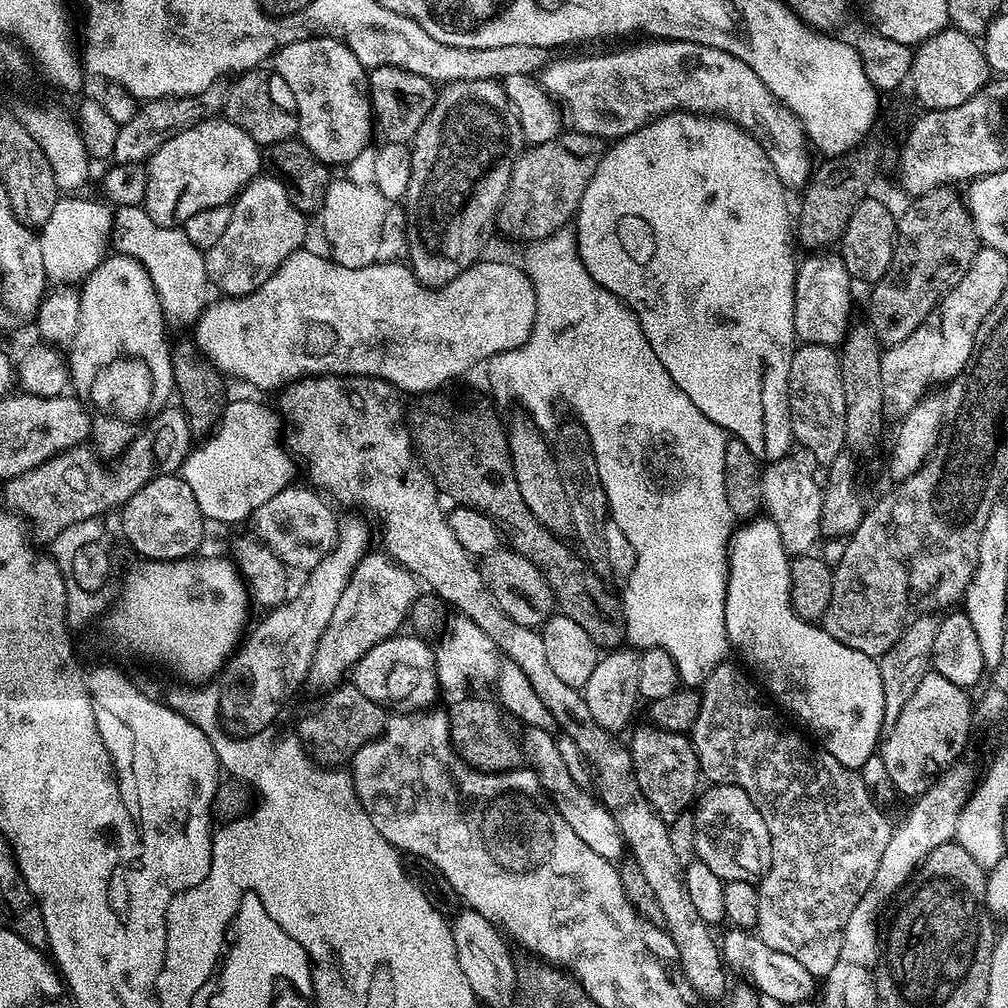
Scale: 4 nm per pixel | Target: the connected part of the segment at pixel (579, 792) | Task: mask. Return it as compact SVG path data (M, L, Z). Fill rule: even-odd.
M532 726L523 733L522 743L525 755L529 763L532 762L531 767L539 778L540 784L551 797L566 824L570 826L570 830L573 830L574 834L599 857L606 858L612 863L620 861L622 854L625 855L626 845L623 836L617 830L613 816L593 793L574 781L558 751L556 736L549 730Z

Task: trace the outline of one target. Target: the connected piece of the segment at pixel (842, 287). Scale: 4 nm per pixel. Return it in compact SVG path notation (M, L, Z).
M812 254L809 260L801 259L796 270L796 284L794 285L794 330L797 341L806 344L827 344L836 346L847 336L850 327L848 315L852 312L852 296L848 287L853 286L854 280L849 276L841 257L824 256L828 254Z

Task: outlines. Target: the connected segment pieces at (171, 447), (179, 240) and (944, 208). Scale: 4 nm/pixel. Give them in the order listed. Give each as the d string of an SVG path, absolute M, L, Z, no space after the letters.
M166 406L137 432L113 463L117 463L113 468L107 468L104 465L107 463L91 447L72 448L42 462L34 470L26 470L26 474L18 474L18 478L3 481L2 504L9 512L26 521L37 541L51 542L66 527L103 517L103 512L124 505L155 477L177 473L191 448L192 436L183 409Z
M138 204L119 205L112 218L111 247L119 254L139 261L150 274L150 282L154 282L154 290L160 299L160 305L164 311L164 318L169 329L191 329L200 318L200 313L205 307L204 284L209 283L208 272L204 268L204 252L191 244L190 239L184 233L183 227L167 228L149 218L149 214Z
M943 186L930 190L926 194L915 197L912 205L899 213L895 221L895 244L889 269L882 278L871 285L872 305L868 308L867 323L873 336L881 345L889 346L902 342L918 330L920 323L932 313L932 309L940 303L944 293L964 277L964 272L970 266L978 247L978 237L972 229L972 220L968 217L965 201L955 192L955 187Z

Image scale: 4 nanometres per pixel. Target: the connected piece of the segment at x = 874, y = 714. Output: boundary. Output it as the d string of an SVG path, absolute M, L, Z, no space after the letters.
M752 518L741 524L744 525L741 528L739 525L728 537L728 585L724 598L728 643L735 651L736 648L740 651L741 658L756 671L755 679L768 687L769 694L820 739L817 740L819 747L838 758L842 766L863 769L863 764L871 756L873 759L886 724L879 663L873 657L830 638L819 623L804 620L796 614L792 605L794 585L790 555L783 548L778 526L767 518Z

